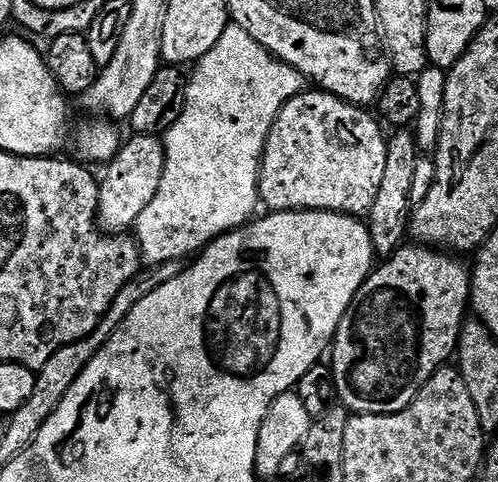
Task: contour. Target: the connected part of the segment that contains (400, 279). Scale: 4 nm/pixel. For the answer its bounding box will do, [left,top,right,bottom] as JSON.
[378,244,471,319]

